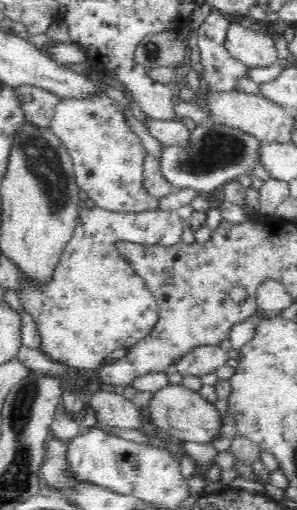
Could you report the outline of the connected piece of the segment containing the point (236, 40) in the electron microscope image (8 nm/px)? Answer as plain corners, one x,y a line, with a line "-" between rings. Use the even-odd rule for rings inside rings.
231,21
224,42
225,48
250,69
269,68
278,63
275,40
265,29
249,29

